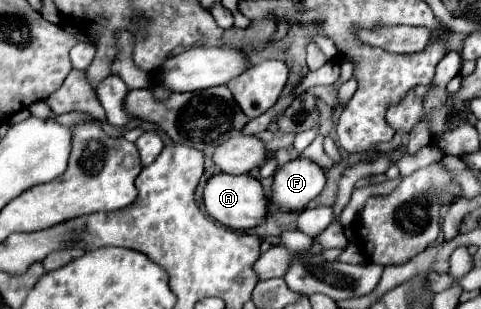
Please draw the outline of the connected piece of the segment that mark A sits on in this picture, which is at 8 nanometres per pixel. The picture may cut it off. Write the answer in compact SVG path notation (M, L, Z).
M213 175L203 189L203 205L211 219L229 227L229 229L249 229L249 227L231 227L231 225L259 225L267 213L267 199L263 187L251 175Z

